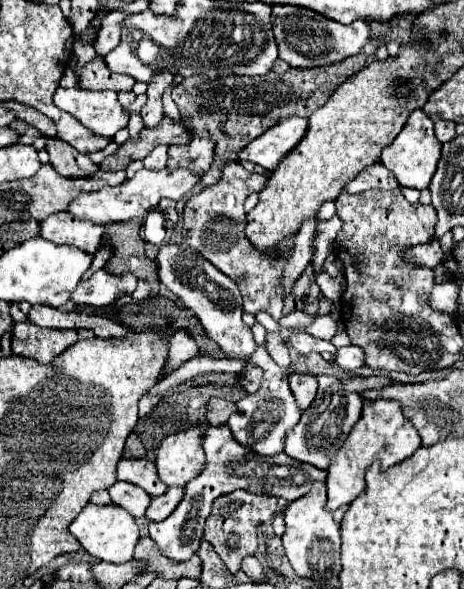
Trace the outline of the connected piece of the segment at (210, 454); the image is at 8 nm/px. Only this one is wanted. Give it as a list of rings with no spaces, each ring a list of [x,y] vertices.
[[[226,425],[208,427],[202,447],[206,451],[206,467],[198,477],[194,477],[186,485],[186,499],[182,499],[182,503],[176,507],[176,511],[168,519],[148,525],[150,539],[156,543],[160,553],[178,563],[188,561],[196,553],[198,543],[202,539],[204,521],[210,515],[210,507],[216,497],[232,493],[234,489],[246,489],[258,495],[282,497],[290,503],[306,495],[314,481],[326,481],[324,469],[300,463],[298,459],[290,459],[284,453],[274,457],[262,457],[262,455],[254,455],[252,451],[246,451],[242,445],[234,441]]]

